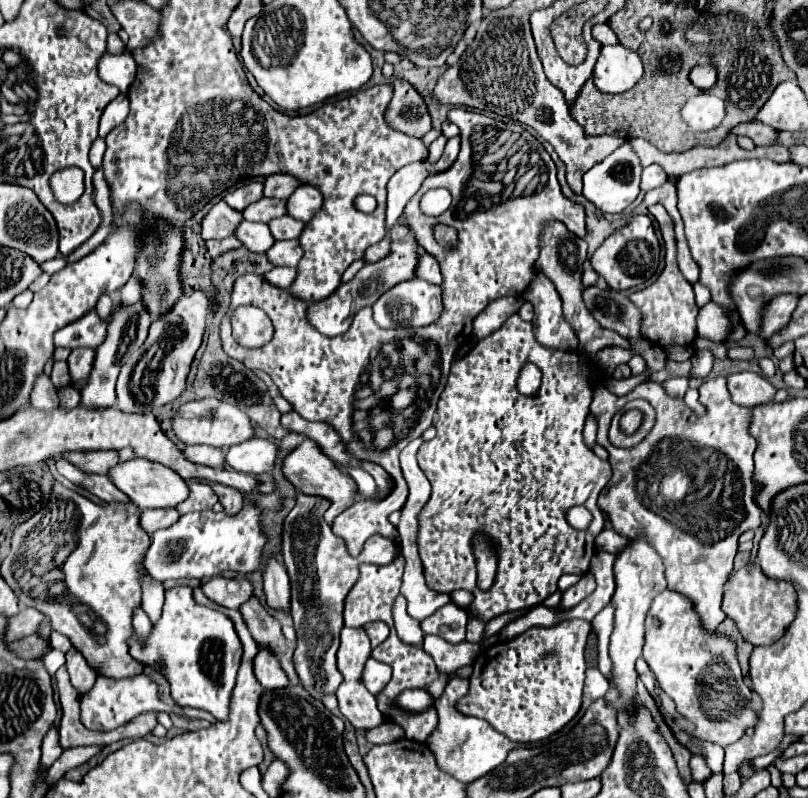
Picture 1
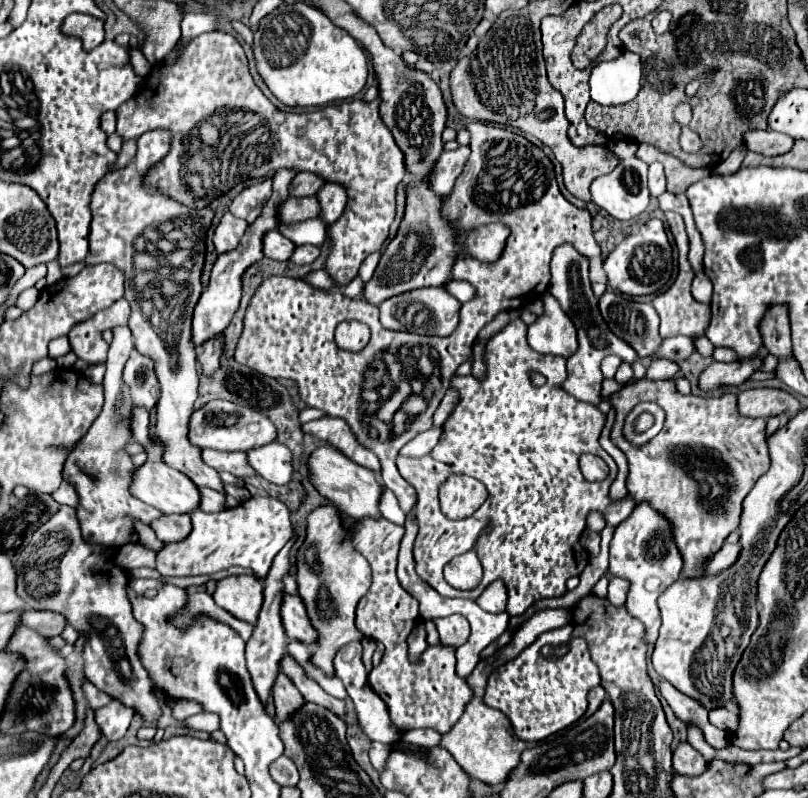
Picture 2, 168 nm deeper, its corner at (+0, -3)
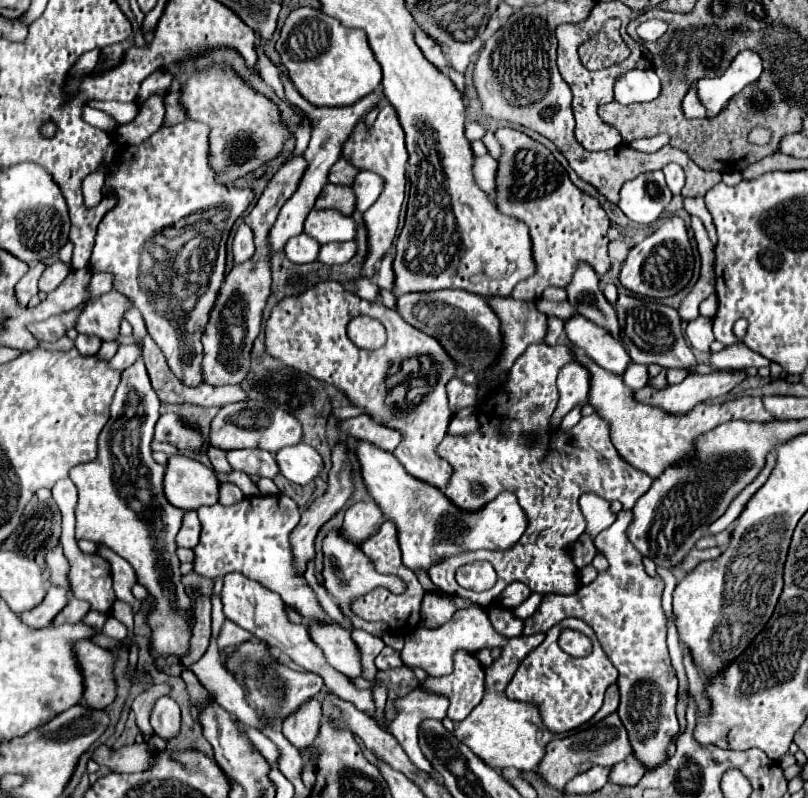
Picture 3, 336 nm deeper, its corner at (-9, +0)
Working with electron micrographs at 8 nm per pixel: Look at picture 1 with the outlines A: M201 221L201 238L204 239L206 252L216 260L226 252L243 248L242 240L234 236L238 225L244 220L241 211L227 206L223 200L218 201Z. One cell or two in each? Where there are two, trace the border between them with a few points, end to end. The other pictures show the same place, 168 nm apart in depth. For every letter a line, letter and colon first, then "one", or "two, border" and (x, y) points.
A: two, border (233, 236), (230, 235), (226, 238), (205, 241)

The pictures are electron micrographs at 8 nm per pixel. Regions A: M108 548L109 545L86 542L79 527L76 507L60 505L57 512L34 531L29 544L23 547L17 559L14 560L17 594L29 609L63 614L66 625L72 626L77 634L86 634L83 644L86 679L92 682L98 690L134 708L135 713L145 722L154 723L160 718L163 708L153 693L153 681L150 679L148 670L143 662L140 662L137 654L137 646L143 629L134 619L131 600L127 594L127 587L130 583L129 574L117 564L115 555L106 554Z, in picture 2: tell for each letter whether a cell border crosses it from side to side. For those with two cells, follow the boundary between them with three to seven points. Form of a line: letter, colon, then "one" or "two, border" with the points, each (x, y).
A: one

